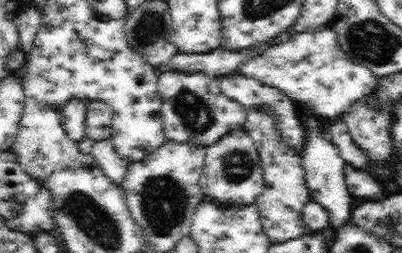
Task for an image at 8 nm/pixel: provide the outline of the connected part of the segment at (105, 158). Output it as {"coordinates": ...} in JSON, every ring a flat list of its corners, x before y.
{"coordinates":[[110,139,95,141,91,155,100,165,102,173,112,183,118,185,118,187,123,187,130,163,118,155,112,141]]}

